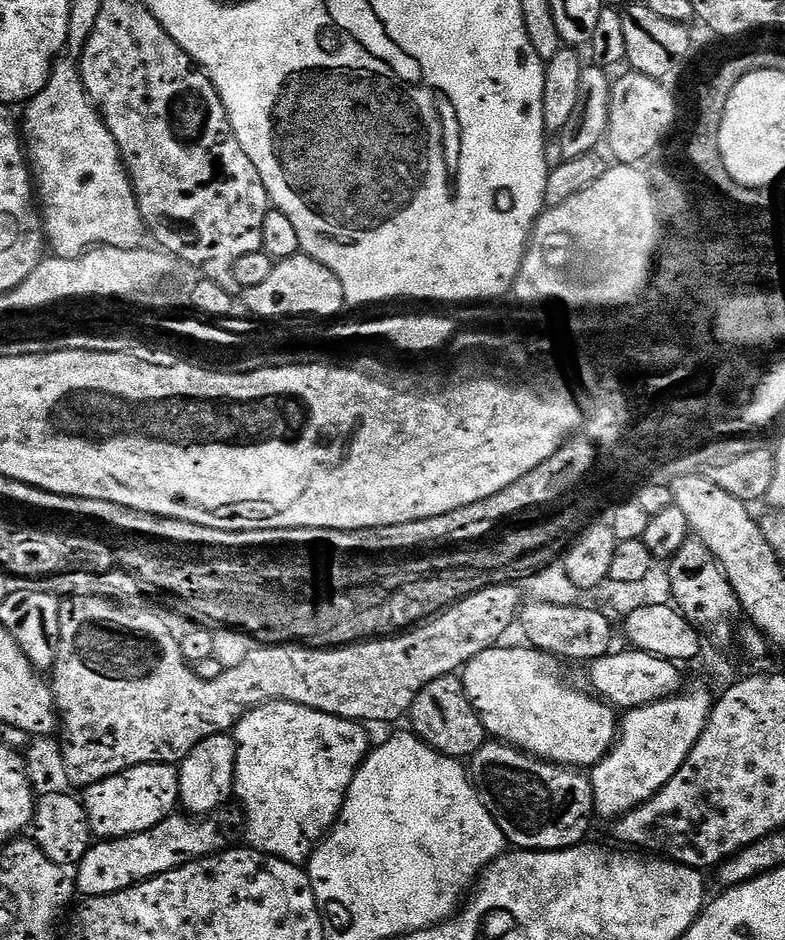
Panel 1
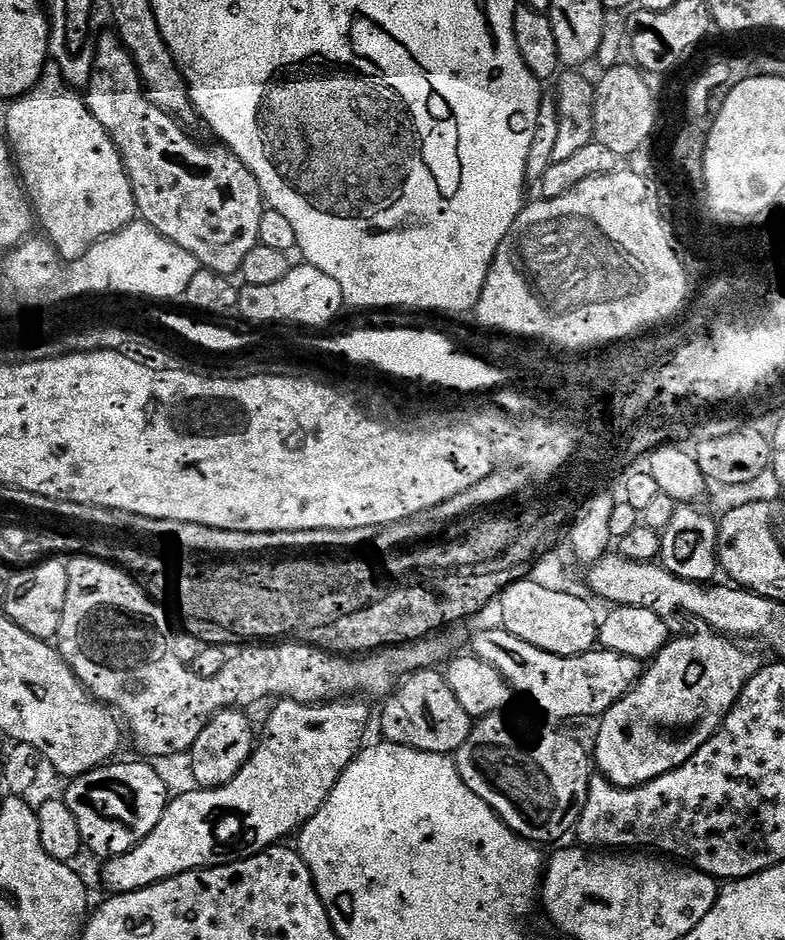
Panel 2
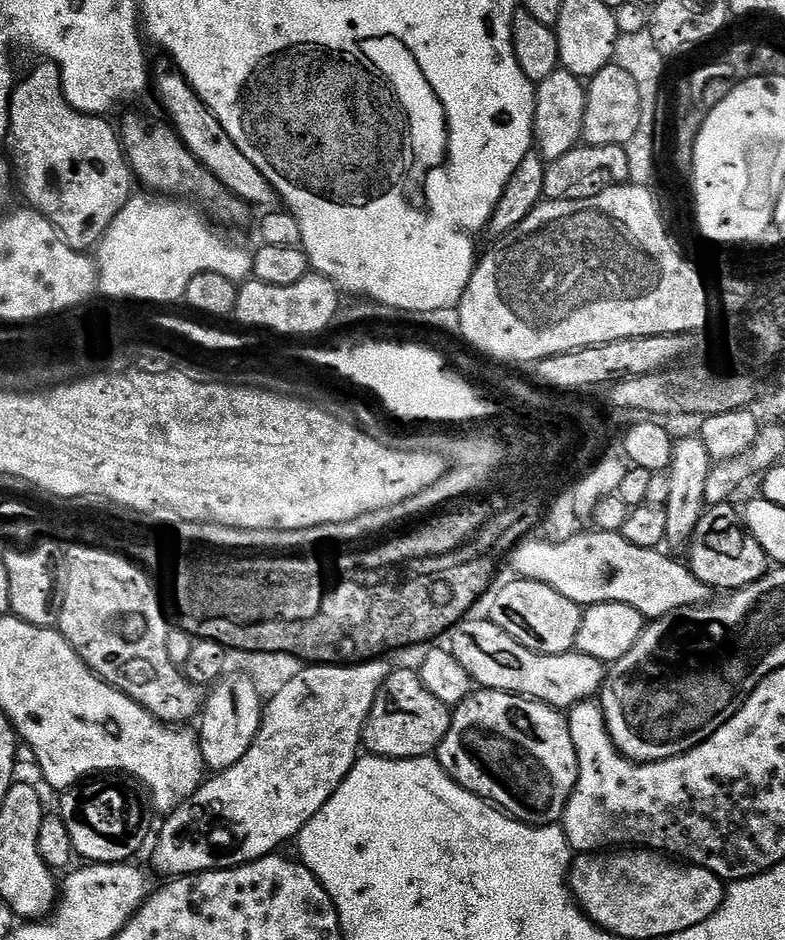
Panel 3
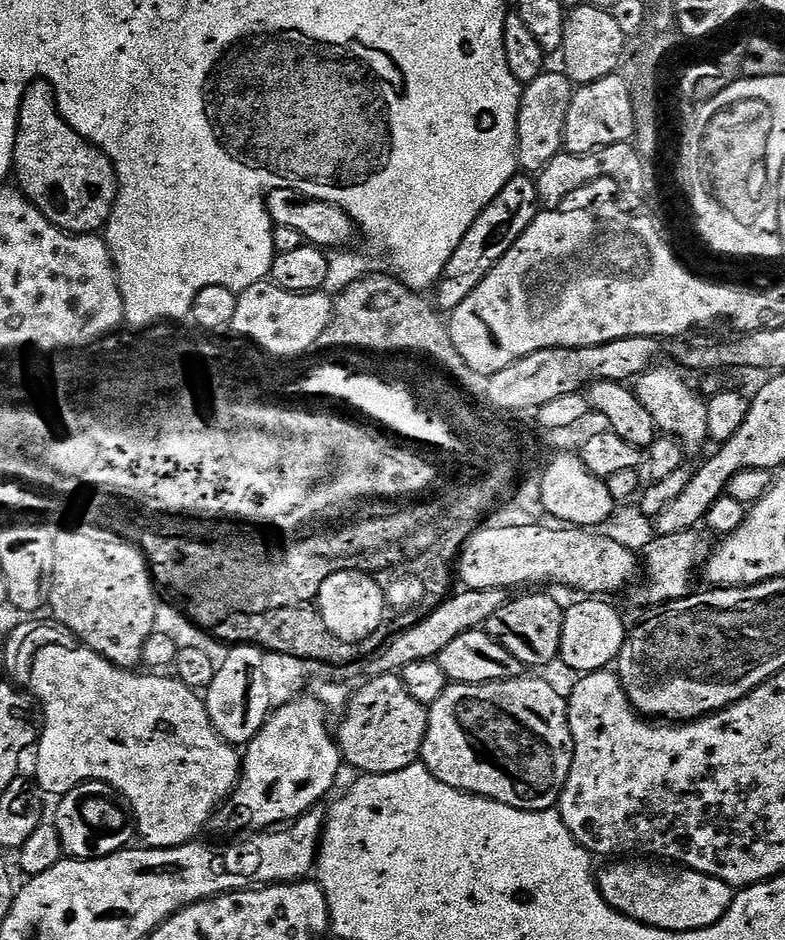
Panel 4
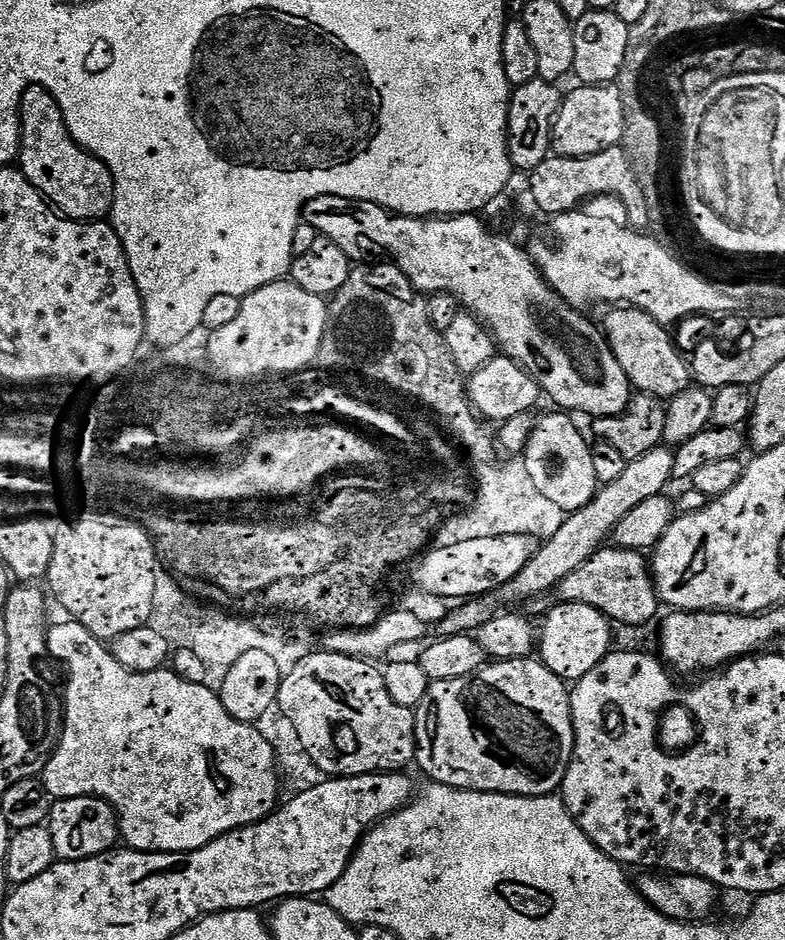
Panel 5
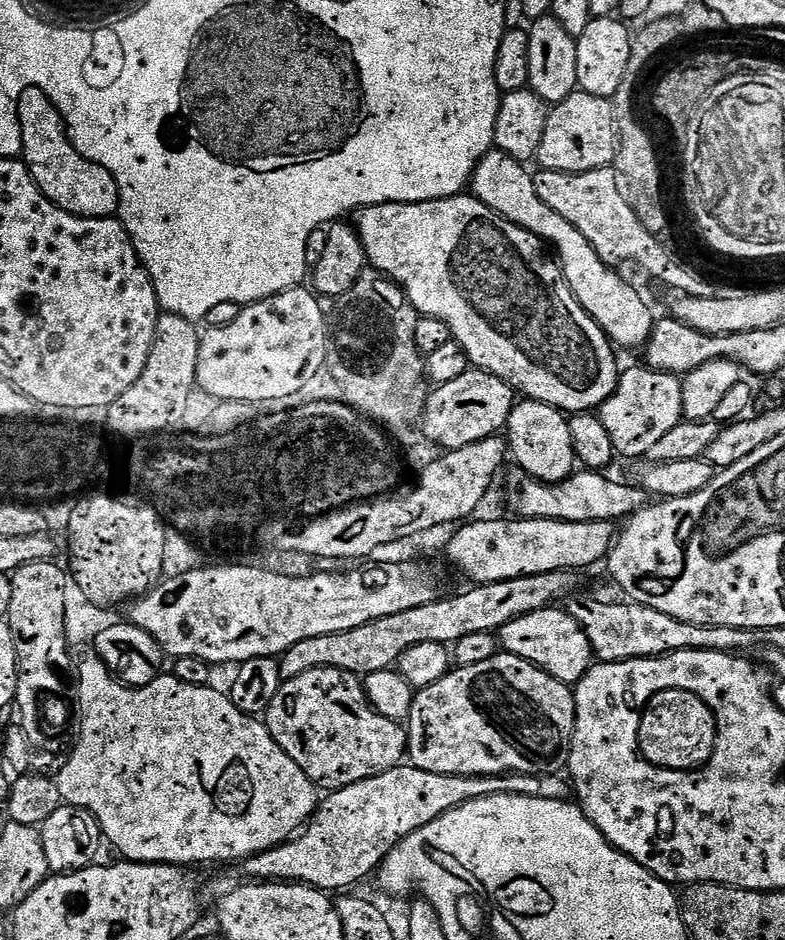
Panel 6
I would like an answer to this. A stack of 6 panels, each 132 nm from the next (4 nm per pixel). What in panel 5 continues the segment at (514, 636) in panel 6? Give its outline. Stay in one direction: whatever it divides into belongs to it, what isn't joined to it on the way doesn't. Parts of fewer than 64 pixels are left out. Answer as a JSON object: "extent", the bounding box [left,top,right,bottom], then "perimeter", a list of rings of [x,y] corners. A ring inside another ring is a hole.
{"extent":[538,602,614,680],"perimeter":[[[556,602],[545,614],[544,625],[538,628],[538,659],[559,680],[581,680],[613,651],[612,629],[614,628],[609,618],[593,606]]]}

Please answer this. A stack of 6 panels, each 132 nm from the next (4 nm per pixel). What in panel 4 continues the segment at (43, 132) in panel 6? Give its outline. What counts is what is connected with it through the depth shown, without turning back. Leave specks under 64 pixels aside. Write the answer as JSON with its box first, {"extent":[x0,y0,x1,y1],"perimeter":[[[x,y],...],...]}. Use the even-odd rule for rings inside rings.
{"extent":[12,80,116,234],"perimeter":[[[35,80],[24,91],[16,127],[16,145],[12,163],[14,180],[20,191],[56,228],[73,234],[96,234],[107,225],[116,201],[114,166],[102,149],[96,148],[86,138],[82,138],[66,123],[60,112],[60,106],[56,103],[56,92],[46,80]]]}

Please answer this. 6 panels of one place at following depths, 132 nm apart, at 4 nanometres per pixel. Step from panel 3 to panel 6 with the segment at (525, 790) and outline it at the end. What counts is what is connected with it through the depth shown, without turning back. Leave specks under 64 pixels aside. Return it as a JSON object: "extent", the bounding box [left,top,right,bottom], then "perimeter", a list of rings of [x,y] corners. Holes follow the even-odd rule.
{"extent":[406,654,576,776],"perimeter":[[[497,654],[487,658],[477,665],[466,666],[465,668],[453,667],[438,682],[431,684],[429,688],[422,688],[417,691],[414,698],[412,713],[406,721],[408,730],[407,759],[411,767],[421,768],[430,774],[442,774],[443,776],[502,776],[513,772],[521,772],[527,776],[555,776],[563,773],[568,766],[568,755],[572,745],[572,735],[576,729],[576,698],[573,689],[567,684],[558,682],[550,674],[546,674],[538,666],[526,662],[517,656]]]}

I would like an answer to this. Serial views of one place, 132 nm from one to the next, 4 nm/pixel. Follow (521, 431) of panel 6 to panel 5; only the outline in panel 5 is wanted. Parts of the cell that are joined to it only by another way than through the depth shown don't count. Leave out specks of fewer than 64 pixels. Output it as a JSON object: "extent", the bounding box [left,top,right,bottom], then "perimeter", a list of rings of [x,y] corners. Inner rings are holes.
{"extent":[522,410,598,513],"perimeter":[[[552,410],[549,416],[540,416],[536,429],[530,434],[530,442],[522,453],[531,481],[538,490],[560,506],[566,513],[577,512],[595,498],[598,485],[594,474],[594,458],[589,437],[576,429],[573,417],[564,410]]]}

